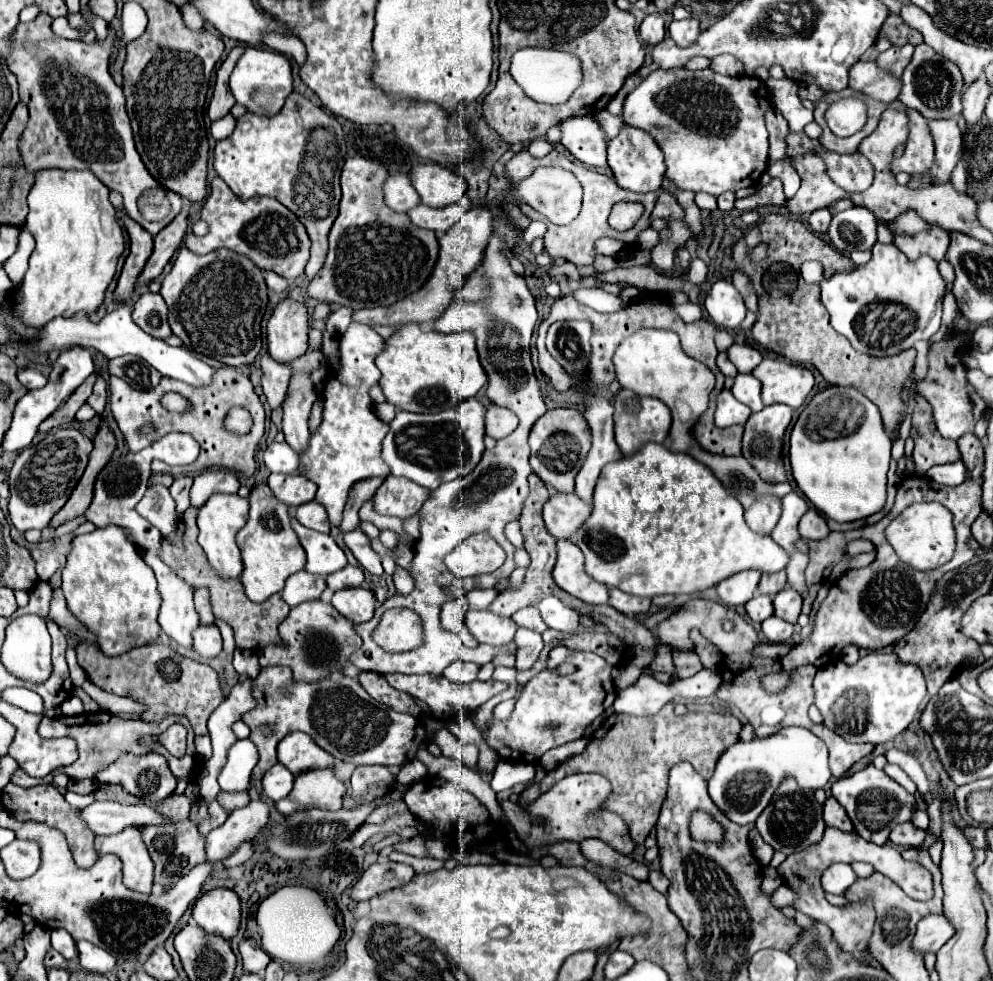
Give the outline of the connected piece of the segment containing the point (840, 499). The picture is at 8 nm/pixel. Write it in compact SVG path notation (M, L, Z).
M832 386L818 392L802 410L790 436L790 464L792 476L804 496L826 516L836 522L852 522L880 512L887 497L887 472L890 466L892 440L884 430L878 408L856 388Z

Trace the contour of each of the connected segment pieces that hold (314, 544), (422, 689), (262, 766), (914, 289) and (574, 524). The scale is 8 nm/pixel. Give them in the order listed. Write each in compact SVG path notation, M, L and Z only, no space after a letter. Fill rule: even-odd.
M292 518L292 528L296 530L302 548L306 550L306 570L312 574L328 576L336 570L342 570L346 566L346 556L334 542L330 534L320 534L316 530L310 530L296 522Z
M388 674L384 676L388 680L390 686L394 686L396 690L402 690L406 694L410 694L412 698L424 702L430 710L432 716L436 718L446 718L448 716L448 706L454 706L454 708L460 708L460 710L468 710L468 712L474 712L478 706L482 706L486 700L490 700L492 696L504 692L508 688L506 682L496 682L496 680L488 680L488 682L470 682L470 684L456 684L456 682L450 682L446 680L444 676L406 676L406 674Z
M270 666L260 670L252 692L258 704L244 716L244 722L250 728L250 740L256 744L260 754L252 778L262 778L264 772L276 764L276 744L294 730L312 736L312 740L336 760L352 762L356 766L404 766L416 758L418 748L428 740L418 718L396 712L374 700L358 680L348 676L342 680L322 680L320 684L300 684L294 682L290 668ZM264 726L270 726L272 734L264 734Z
M874 244L872 258L864 266L856 266L850 272L836 272L834 276L822 280L822 304L830 314L830 324L836 332L846 336L858 352L870 356L894 356L902 350L908 350L918 340L930 340L940 330L940 312L942 298L946 292L946 282L938 272L938 262L928 254L922 254L918 260L908 260L894 244ZM904 310L914 312L914 318L906 318Z
M554 492L544 504L544 522L554 538L570 538L592 514L592 504L576 494Z

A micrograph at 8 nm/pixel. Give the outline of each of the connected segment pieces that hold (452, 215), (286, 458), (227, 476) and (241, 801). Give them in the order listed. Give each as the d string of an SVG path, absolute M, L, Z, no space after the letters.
M462 196L456 204L450 204L446 208L428 208L426 204L418 204L416 208L412 208L406 214L420 228L428 228L428 230L434 230L434 232L446 232L468 210L470 210L470 200L466 196Z
M270 442L268 448L264 450L264 464L270 472L282 472L282 474L292 474L298 468L298 456L288 448L286 442Z
M210 468L194 478L194 484L190 490L190 502L192 502L192 506L200 508L212 494L216 494L216 492L236 494L238 488L240 488L240 482L234 472Z
M244 790L244 792L220 792L220 794L218 794L218 802L220 802L228 812L232 812L234 808L240 808L240 806L248 804L248 800L250 800L248 790Z

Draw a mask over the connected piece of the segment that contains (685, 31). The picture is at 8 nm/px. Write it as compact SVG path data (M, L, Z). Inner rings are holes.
M688 18L688 20L674 20L670 26L668 26L668 34L670 38L676 42L676 46L680 48L688 48L692 46L698 36L702 34L702 28L700 28L700 22L696 18Z

